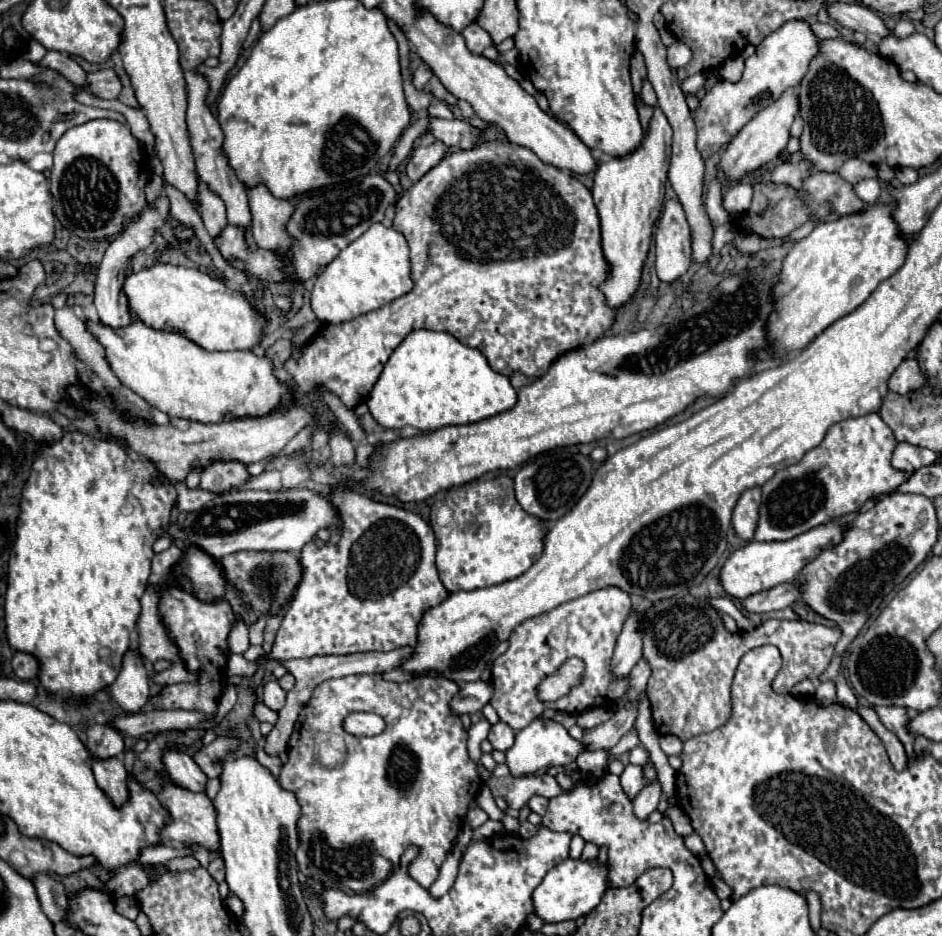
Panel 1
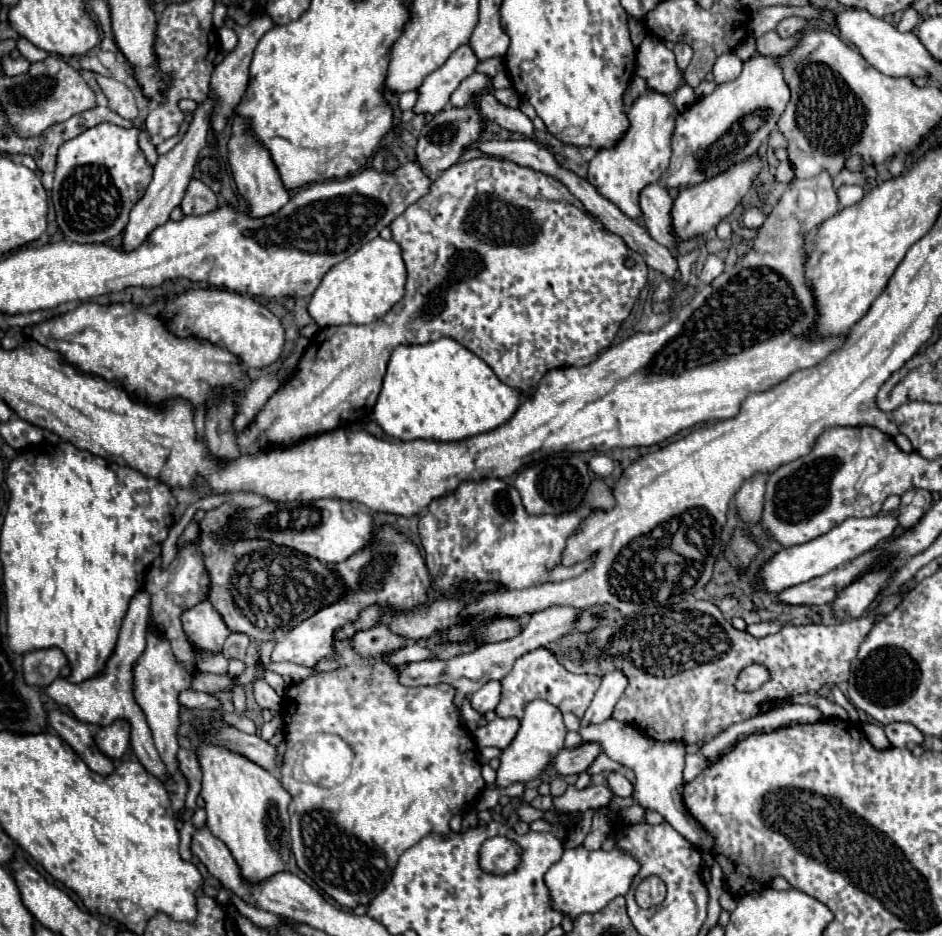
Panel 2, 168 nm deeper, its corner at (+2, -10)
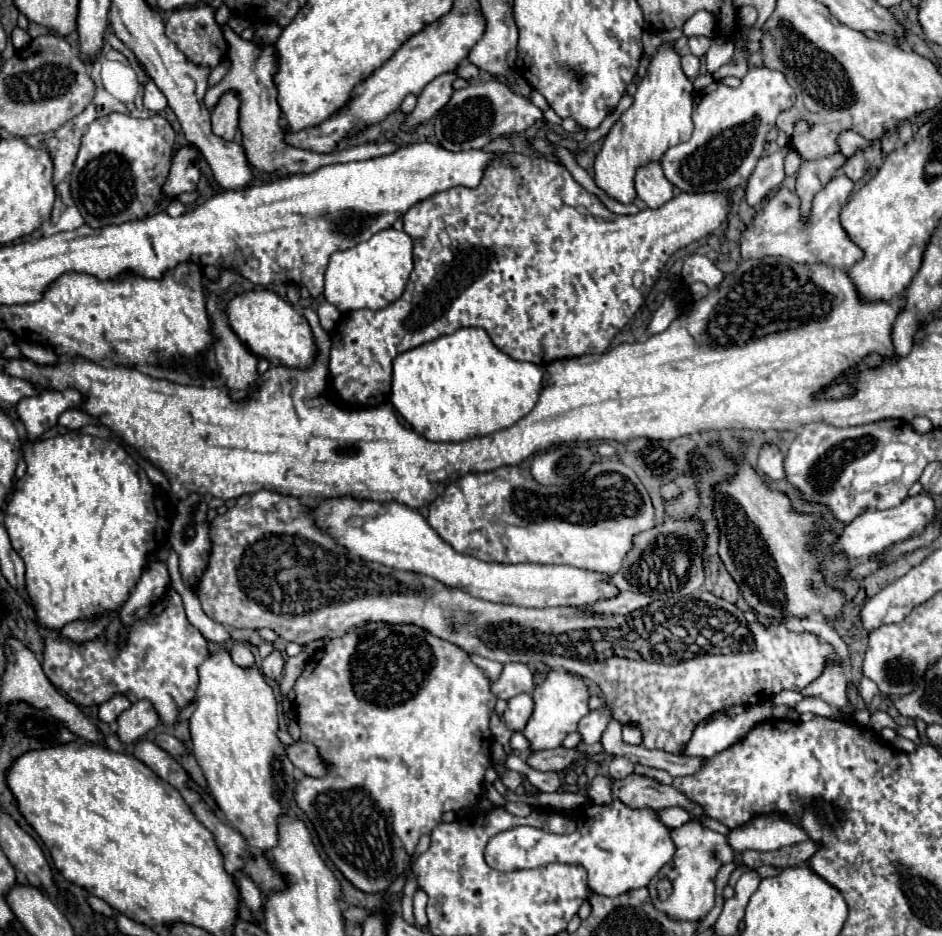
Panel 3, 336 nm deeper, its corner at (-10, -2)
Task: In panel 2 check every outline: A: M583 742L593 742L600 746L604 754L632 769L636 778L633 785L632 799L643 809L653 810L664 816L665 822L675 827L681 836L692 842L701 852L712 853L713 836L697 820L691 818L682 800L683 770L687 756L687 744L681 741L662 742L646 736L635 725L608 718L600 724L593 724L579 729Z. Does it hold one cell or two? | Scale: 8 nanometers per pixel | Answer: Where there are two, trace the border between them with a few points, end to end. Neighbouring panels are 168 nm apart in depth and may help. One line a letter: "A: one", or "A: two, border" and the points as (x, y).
A: one

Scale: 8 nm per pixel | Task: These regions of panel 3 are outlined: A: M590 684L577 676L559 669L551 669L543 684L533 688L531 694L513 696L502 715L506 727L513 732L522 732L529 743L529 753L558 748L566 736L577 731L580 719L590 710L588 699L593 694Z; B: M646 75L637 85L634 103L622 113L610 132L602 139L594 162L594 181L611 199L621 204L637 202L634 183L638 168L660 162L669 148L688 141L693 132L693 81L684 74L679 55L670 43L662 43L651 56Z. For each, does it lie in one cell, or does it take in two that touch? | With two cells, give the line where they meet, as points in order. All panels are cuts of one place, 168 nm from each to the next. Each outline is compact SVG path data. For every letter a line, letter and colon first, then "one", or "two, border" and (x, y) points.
A: two, border (531, 694), (533, 708), (522, 731)
B: one

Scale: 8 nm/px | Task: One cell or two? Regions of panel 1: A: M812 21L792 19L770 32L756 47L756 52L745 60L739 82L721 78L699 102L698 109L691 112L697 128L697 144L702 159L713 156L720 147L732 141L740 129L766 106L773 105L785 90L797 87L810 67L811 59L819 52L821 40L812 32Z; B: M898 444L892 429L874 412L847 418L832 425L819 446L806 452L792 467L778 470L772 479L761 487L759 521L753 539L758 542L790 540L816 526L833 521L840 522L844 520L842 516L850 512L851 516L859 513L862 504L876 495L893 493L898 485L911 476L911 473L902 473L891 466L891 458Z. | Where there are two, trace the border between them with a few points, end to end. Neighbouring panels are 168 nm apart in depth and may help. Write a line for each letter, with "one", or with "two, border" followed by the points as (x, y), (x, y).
A: one
B: one

